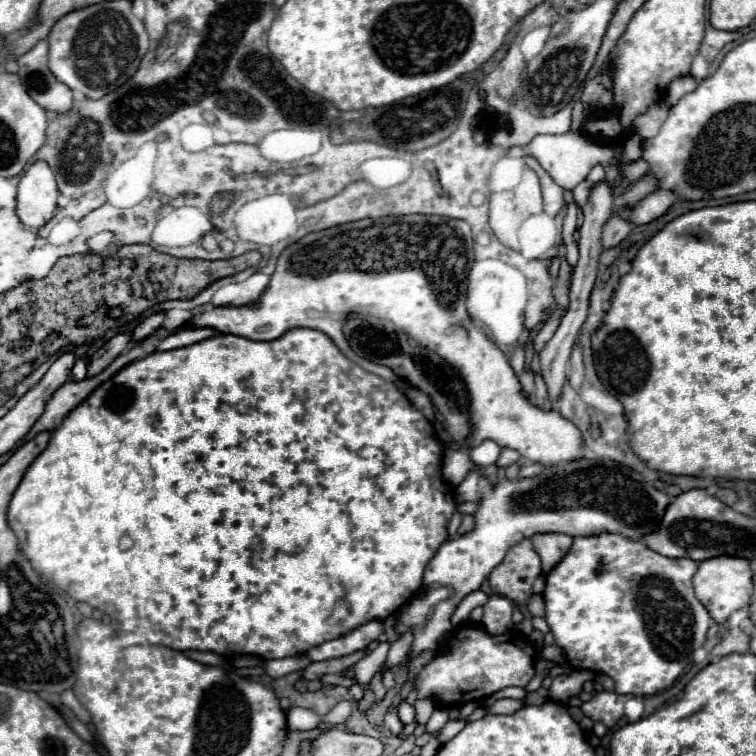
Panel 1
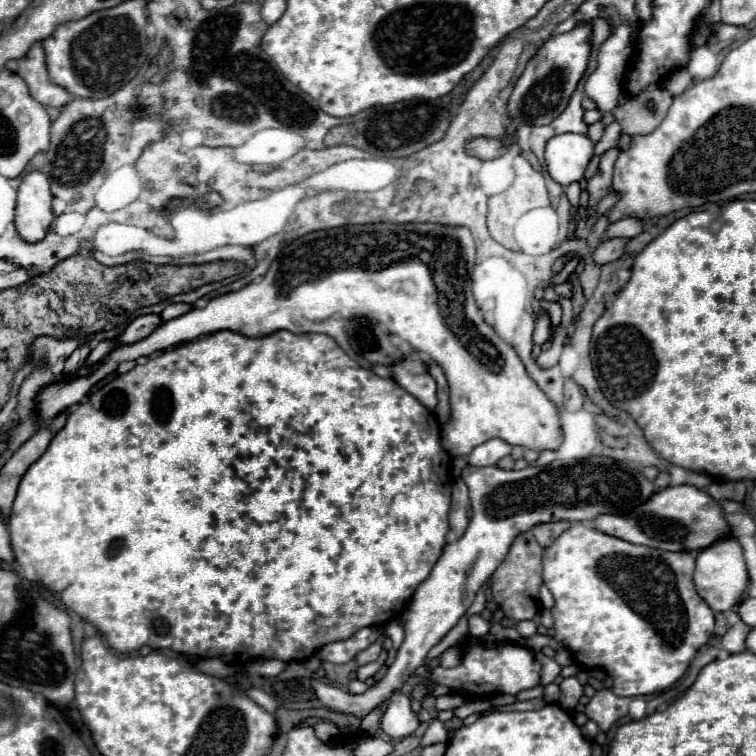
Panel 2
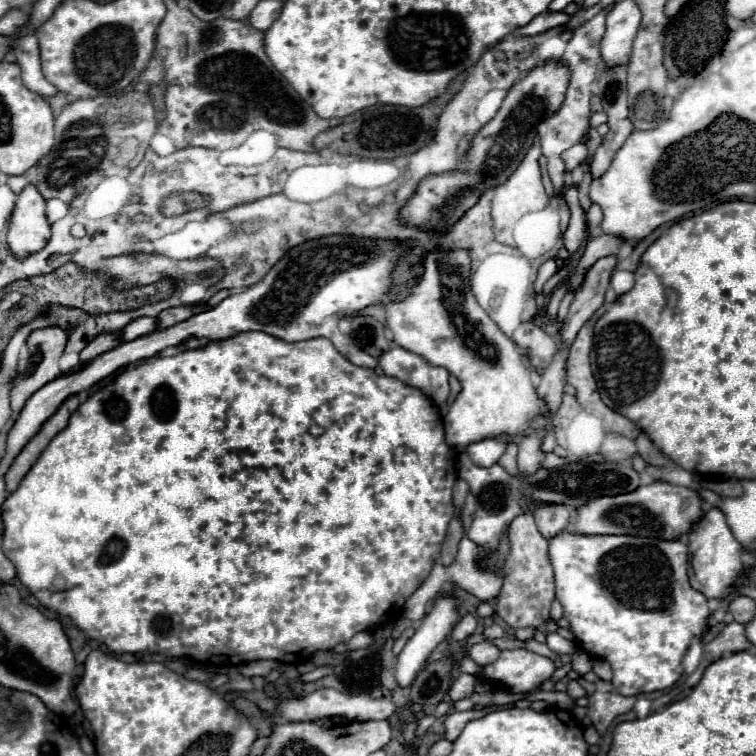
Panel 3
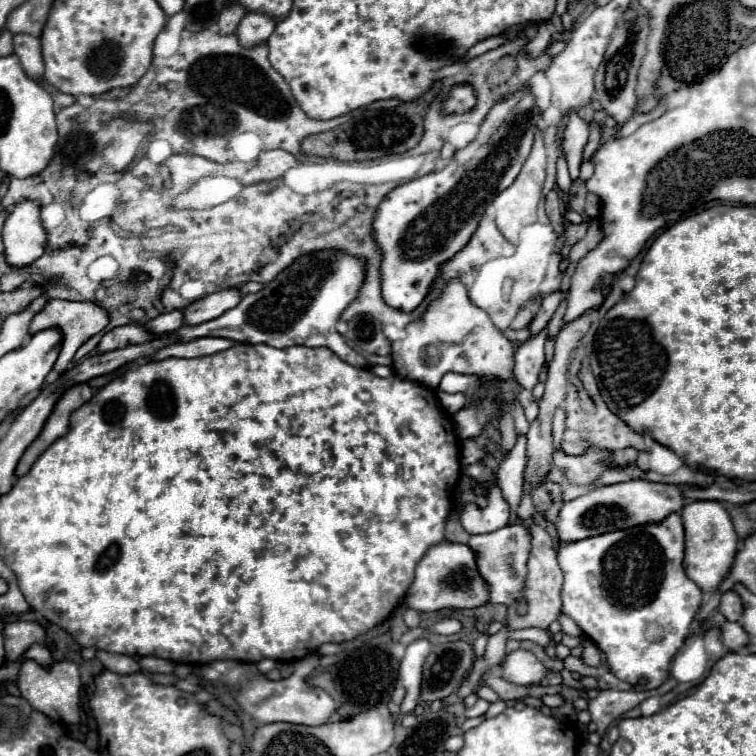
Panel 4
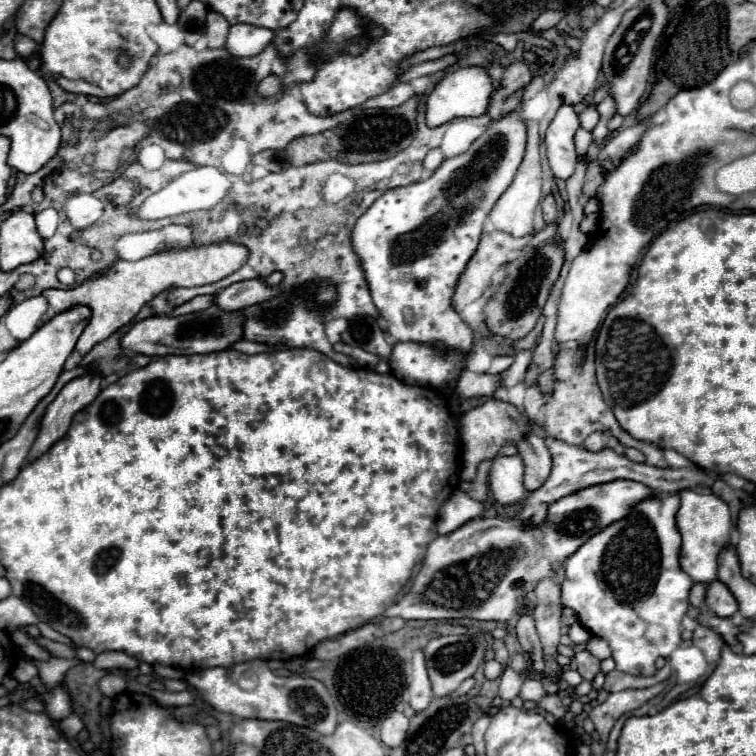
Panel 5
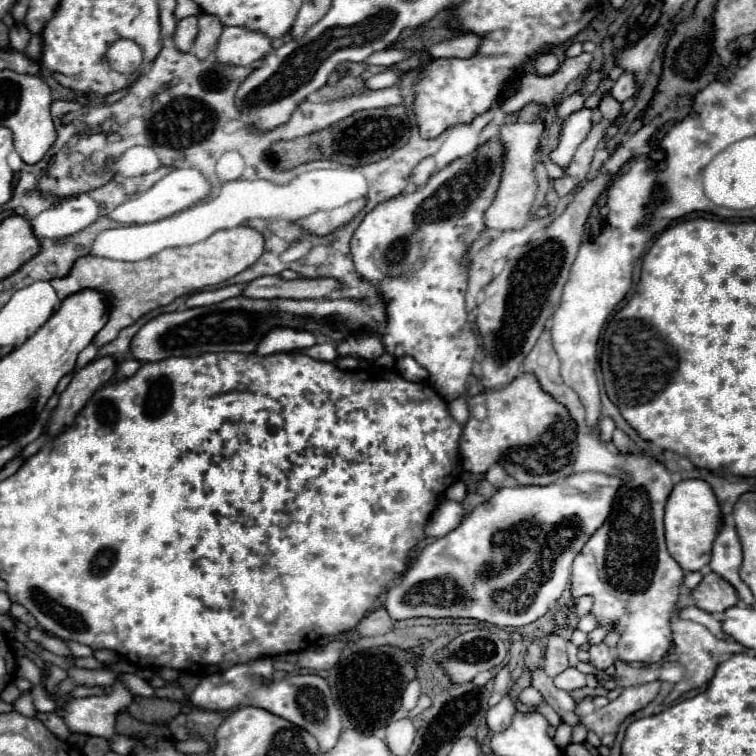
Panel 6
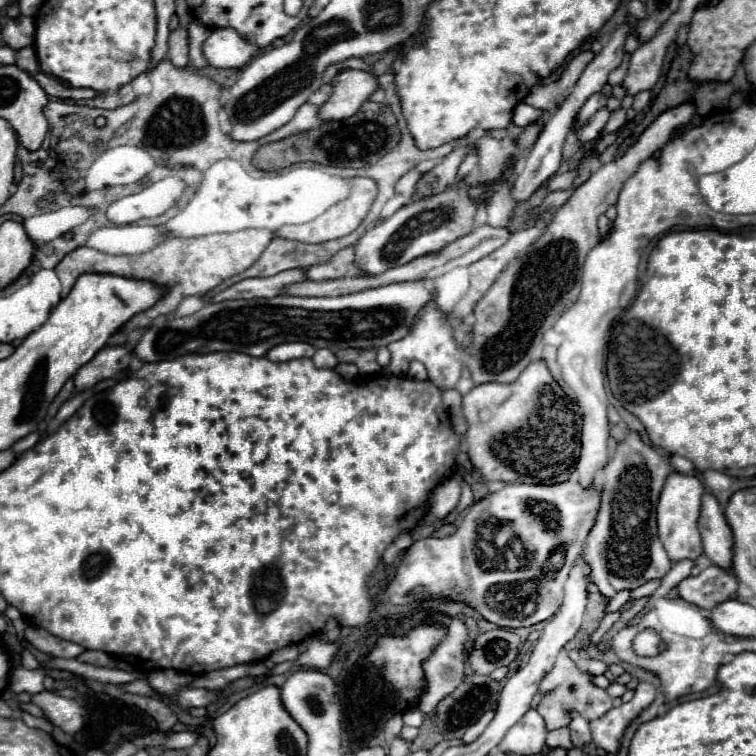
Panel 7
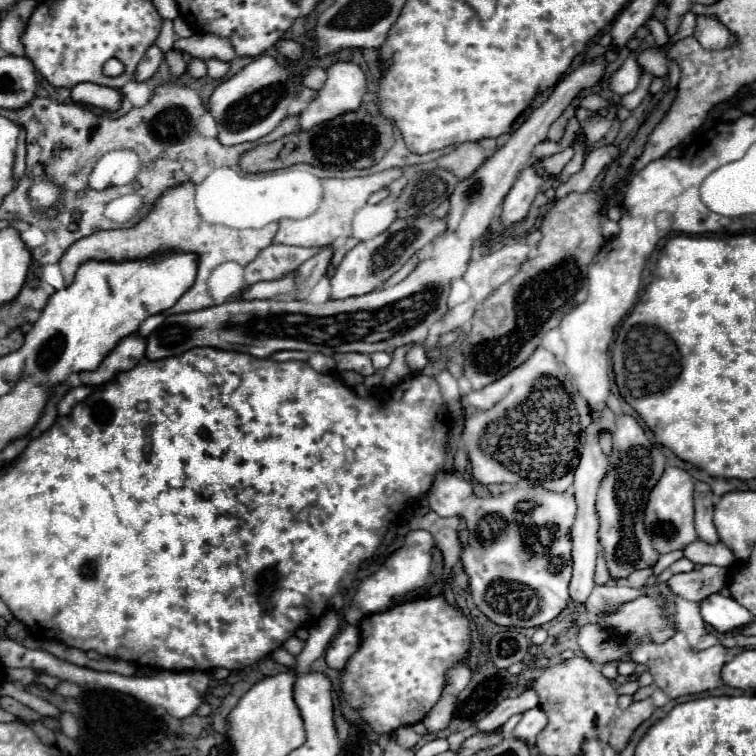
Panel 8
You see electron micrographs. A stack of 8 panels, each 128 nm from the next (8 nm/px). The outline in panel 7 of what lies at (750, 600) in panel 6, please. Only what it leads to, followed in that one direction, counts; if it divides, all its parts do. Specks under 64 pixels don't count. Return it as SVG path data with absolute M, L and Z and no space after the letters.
M706 492L702 498L698 530L702 536L704 554L712 560L712 564L730 570L732 532L728 528L728 522L724 520L720 502L710 492Z

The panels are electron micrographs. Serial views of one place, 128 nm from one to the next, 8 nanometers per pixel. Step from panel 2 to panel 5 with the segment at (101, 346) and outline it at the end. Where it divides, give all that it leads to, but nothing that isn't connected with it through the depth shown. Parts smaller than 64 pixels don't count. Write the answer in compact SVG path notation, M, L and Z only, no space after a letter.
M208 294L208 296L196 296L196 298L192 298L190 302L178 306L178 308L172 312L172 316L180 316L180 314L188 314L188 312L200 312L200 310L204 310L204 308L210 308L212 302L214 302L214 296L210 296L210 294Z

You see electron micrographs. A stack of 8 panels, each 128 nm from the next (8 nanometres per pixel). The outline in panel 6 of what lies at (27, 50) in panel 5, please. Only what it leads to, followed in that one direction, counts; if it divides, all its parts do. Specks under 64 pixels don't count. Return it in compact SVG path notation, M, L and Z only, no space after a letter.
M16 24L10 28L10 48L24 52L28 46L28 40L32 38L32 32L26 28L26 24Z

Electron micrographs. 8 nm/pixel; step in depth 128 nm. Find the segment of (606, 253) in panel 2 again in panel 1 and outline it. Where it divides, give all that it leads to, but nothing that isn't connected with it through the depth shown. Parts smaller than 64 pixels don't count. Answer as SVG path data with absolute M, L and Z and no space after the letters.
M626 214L622 216L614 216L604 224L604 232L602 232L602 248L614 248L618 246L632 230L632 224L628 224Z

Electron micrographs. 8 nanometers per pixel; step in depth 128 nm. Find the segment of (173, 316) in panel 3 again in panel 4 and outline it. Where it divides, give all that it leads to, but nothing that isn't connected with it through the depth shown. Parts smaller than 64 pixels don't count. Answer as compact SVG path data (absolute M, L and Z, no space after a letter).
M226 288L214 294L208 294L192 304L188 304L182 312L184 312L184 320L190 326L214 320L218 316L222 316L224 312L236 308L240 304L240 300L244 298L244 294L238 288Z

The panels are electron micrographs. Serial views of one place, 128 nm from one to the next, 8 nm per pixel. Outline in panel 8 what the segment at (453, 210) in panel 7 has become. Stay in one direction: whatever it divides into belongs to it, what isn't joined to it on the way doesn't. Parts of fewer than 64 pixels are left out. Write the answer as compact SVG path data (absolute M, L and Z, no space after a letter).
M418 216L416 220L398 218L386 232L382 232L380 236L376 236L372 240L360 242L344 256L344 260L336 268L334 276L330 278L330 290L332 290L330 298L346 300L346 298L368 294L370 286L384 286L384 282L392 274L396 274L414 252L418 252L420 248L430 244L440 232L444 232L444 220L434 220L432 216Z

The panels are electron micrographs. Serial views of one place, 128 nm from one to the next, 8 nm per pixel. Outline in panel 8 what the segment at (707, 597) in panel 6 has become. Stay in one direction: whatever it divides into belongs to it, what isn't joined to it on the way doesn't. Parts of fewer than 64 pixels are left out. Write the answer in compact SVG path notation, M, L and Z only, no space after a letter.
M702 566L686 574L674 574L668 580L670 592L692 602L700 602L704 600L704 596L720 592L726 584L728 584L728 568L718 566Z

